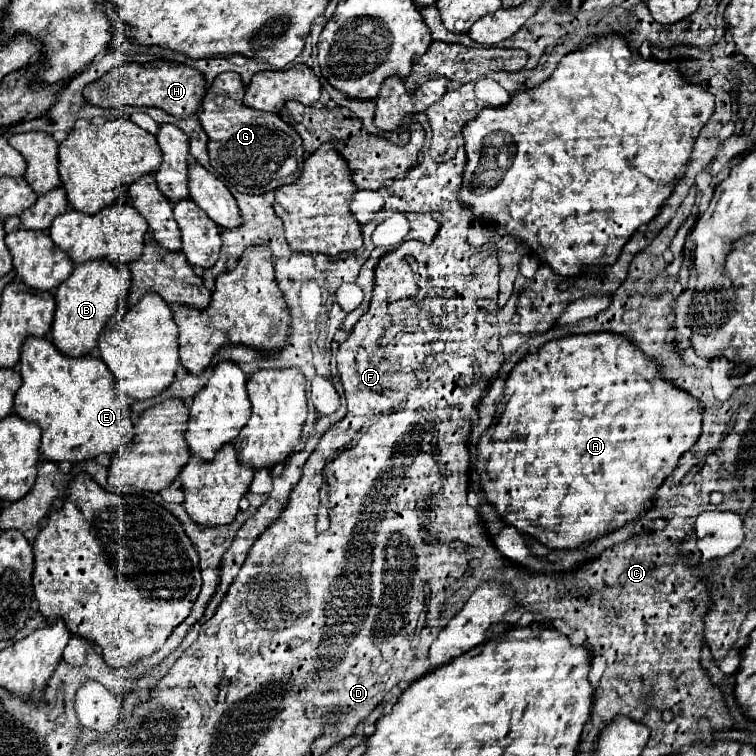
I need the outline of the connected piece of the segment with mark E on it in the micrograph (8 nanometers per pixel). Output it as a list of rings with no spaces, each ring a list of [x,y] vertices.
[[[30,337],[20,355],[20,375],[22,375],[22,387],[16,393],[14,399],[14,413],[28,421],[36,423],[42,429],[42,459],[44,461],[90,461],[96,459],[100,453],[114,455],[116,451],[122,451],[126,443],[134,437],[134,425],[130,421],[130,407],[134,403],[131,397],[122,397],[120,391],[116,391],[116,385],[112,383],[112,373],[102,363],[102,359],[96,359],[92,355],[86,357],[66,357],[60,353],[52,341]]]

